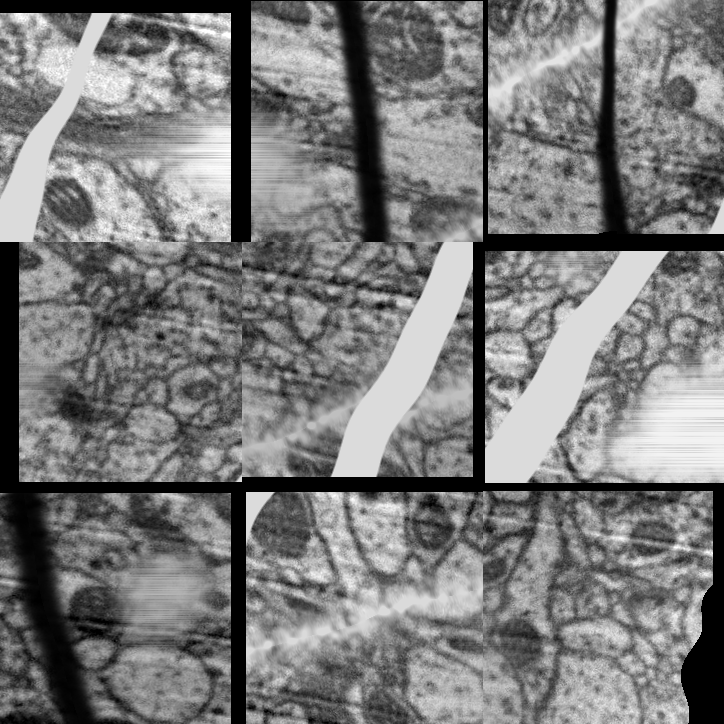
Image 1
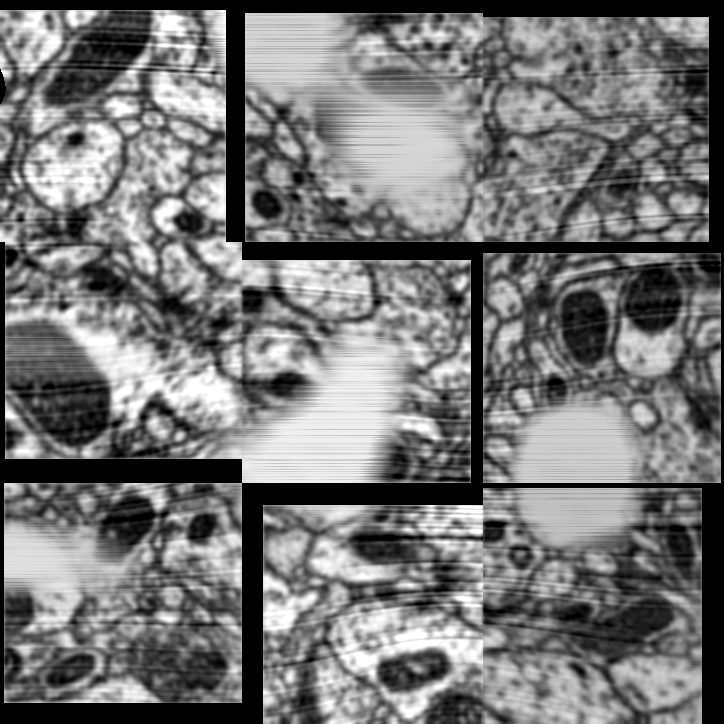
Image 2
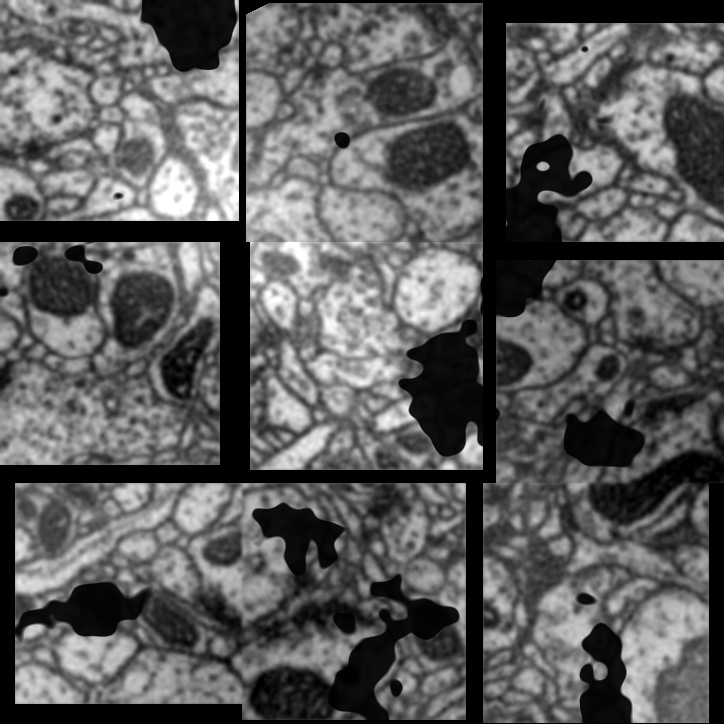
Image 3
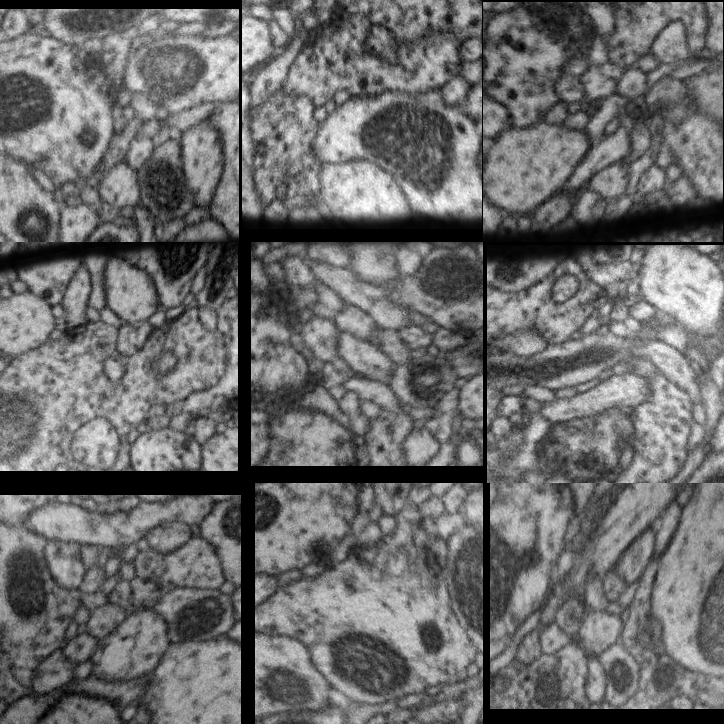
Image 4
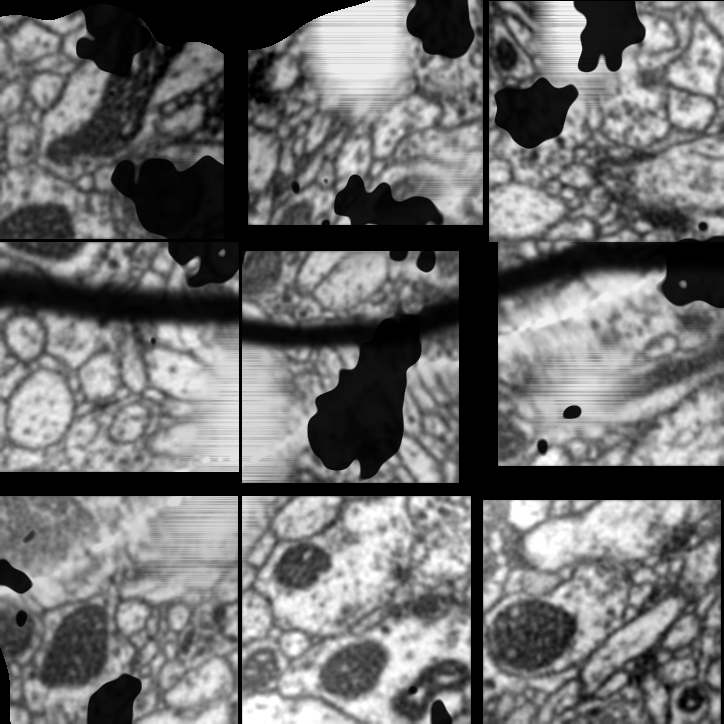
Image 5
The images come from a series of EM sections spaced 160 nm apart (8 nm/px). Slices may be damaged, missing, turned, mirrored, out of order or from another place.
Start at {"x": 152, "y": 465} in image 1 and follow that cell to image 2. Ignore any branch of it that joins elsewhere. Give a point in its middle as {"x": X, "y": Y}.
{"x": 465, "y": 367}

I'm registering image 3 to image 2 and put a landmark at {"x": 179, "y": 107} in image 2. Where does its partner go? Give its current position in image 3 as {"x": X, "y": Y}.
{"x": 610, "y": 173}

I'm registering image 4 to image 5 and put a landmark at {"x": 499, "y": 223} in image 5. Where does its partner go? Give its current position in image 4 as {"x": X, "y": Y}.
{"x": 501, "y": 196}

